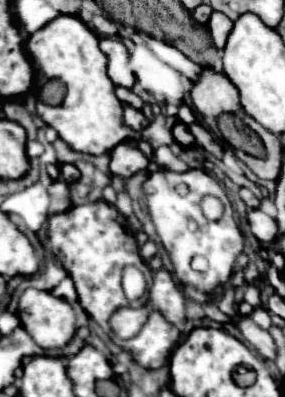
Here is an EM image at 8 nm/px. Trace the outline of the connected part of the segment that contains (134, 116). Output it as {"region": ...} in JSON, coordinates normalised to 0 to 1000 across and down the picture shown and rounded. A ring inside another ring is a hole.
{"region":[[[439,270],[439,315],[453,315],[474,330],[502,330],[523,315],[523,305],[502,290],[502,280],[481,280],[474,270]]]}

